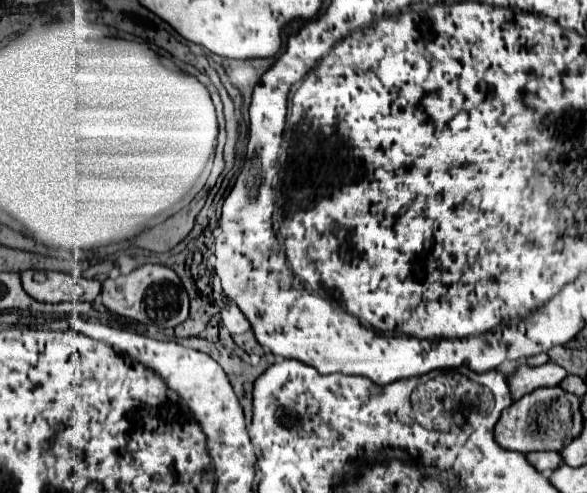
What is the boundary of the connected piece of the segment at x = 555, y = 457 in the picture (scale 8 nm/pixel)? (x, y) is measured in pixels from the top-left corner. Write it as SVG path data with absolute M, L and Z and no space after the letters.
M527 453L527 459L531 465L537 467L537 471L541 473L551 473L555 471L559 465L563 465L561 453Z

